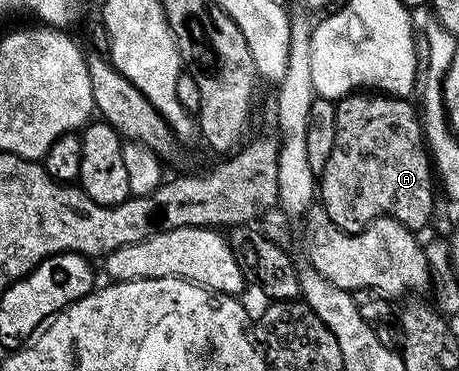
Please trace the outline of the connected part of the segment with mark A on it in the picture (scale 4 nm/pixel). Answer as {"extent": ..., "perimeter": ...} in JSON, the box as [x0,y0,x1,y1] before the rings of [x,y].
{"extent":[317,94,437,232],"perimeter":[[[352,94],[343,97],[335,104],[335,113],[337,114],[337,138],[333,142],[333,154],[329,154],[329,162],[325,162],[325,170],[317,180],[317,196],[321,201],[324,210],[329,214],[329,218],[342,228],[344,232],[359,232],[367,224],[381,216],[388,216],[389,219],[395,219],[404,224],[405,227],[418,230],[423,228],[431,220],[431,215],[435,212],[435,188],[437,192],[437,180],[433,175],[432,157],[429,155],[428,145],[423,145],[423,128],[419,125],[419,116],[415,113],[415,108],[411,105],[412,101],[407,98],[389,96],[386,94]]]}

